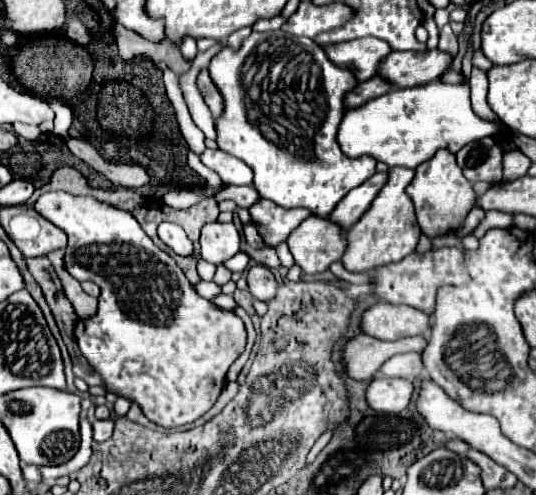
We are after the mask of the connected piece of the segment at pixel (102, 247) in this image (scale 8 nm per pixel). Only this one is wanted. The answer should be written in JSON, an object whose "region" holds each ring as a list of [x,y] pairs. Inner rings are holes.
{"region":[[[46,192],[36,200],[34,208],[68,234],[68,272],[76,280],[96,282],[102,290],[96,316],[76,324],[76,338],[88,364],[104,378],[104,388],[116,396],[138,402],[144,416],[164,428],[184,426],[206,414],[226,384],[228,368],[244,352],[244,322],[234,312],[222,310],[214,302],[202,298],[184,272],[176,268],[176,264],[172,266],[172,258],[146,236],[130,212],[118,210],[90,196],[70,196],[66,192]]]}

